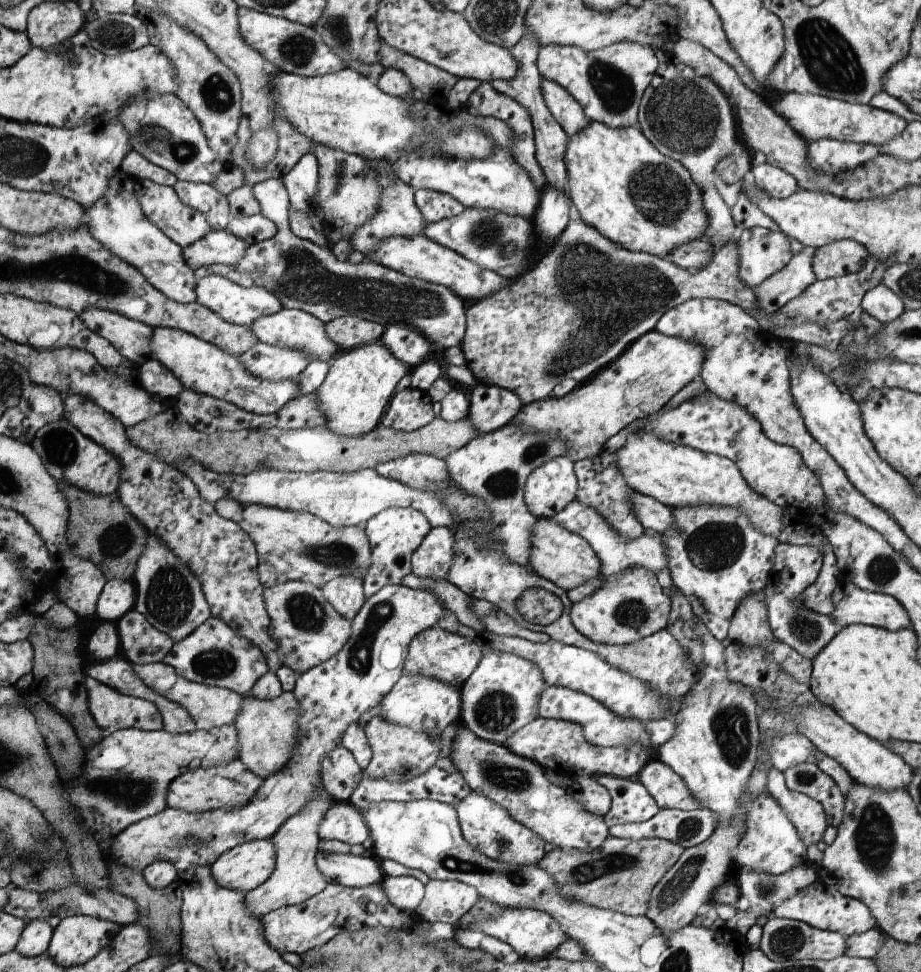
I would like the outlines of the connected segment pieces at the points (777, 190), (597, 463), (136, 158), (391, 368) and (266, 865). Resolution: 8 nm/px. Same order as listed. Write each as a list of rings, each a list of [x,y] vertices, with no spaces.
[[[767,162],[759,165],[751,164],[750,170],[756,188],[771,198],[784,199],[798,190],[795,178]]]
[[[614,453],[605,454],[605,456],[597,454],[593,458],[578,460],[575,462],[575,473],[579,482],[575,500],[583,506],[597,510],[621,538],[630,541],[642,535],[644,528],[637,522],[628,501],[628,494],[633,490],[627,486],[615,466]]]
[[[133,149],[125,153],[119,170],[133,179],[147,179],[151,182],[173,186],[174,178],[165,169],[151,164]]]
[[[379,340],[355,349],[340,350],[330,360],[323,382],[316,390],[316,404],[325,417],[325,426],[336,435],[356,437],[373,430],[388,406],[395,384],[407,368]]]
[[[261,839],[234,846],[209,867],[217,886],[248,893],[268,880],[275,868],[275,860],[272,842]]]

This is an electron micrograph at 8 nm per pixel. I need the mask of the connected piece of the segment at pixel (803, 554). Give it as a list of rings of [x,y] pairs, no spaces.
[[[777,543],[774,563],[768,581],[763,588],[766,615],[771,634],[783,644],[790,646],[801,656],[814,656],[839,630],[827,616],[807,610],[798,600],[798,594],[815,582],[822,565],[822,554],[813,545],[790,545]]]

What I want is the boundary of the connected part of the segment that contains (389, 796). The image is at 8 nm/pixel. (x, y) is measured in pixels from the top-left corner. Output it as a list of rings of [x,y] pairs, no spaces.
[[[455,723],[448,725],[441,733],[440,754],[431,768],[425,770],[424,773],[418,774],[415,778],[405,782],[389,782],[385,779],[376,779],[373,777],[362,776],[355,788],[352,790],[351,796],[347,803],[355,808],[364,809],[368,804],[378,803],[379,801],[412,801],[412,800],[434,800],[451,805],[455,808],[456,804],[471,792],[467,783],[464,781],[462,774],[453,766],[450,759],[450,748],[454,741],[456,733]]]

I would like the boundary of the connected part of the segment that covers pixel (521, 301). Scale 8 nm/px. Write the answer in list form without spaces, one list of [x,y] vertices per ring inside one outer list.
[[[581,218],[569,219],[561,234],[531,268],[490,297],[467,304],[467,326],[460,342],[464,364],[471,370],[476,384],[508,390],[526,405],[551,396],[555,386],[565,379],[573,379],[582,384],[593,372],[621,354],[636,338],[647,331],[653,331],[658,318],[667,309],[689,299],[717,299],[733,303],[740,306],[746,314],[751,311],[754,314],[751,318],[758,322],[759,328],[763,328],[763,333],[767,328],[778,338],[813,344],[828,351],[837,348],[840,338],[857,326],[857,318],[853,316],[826,325],[800,323],[771,327],[769,319],[772,314],[758,314],[752,308],[753,291],[745,288],[737,276],[737,251],[733,239],[713,254],[707,266],[689,272],[675,266],[669,258],[624,249],[620,244],[605,238]]]

